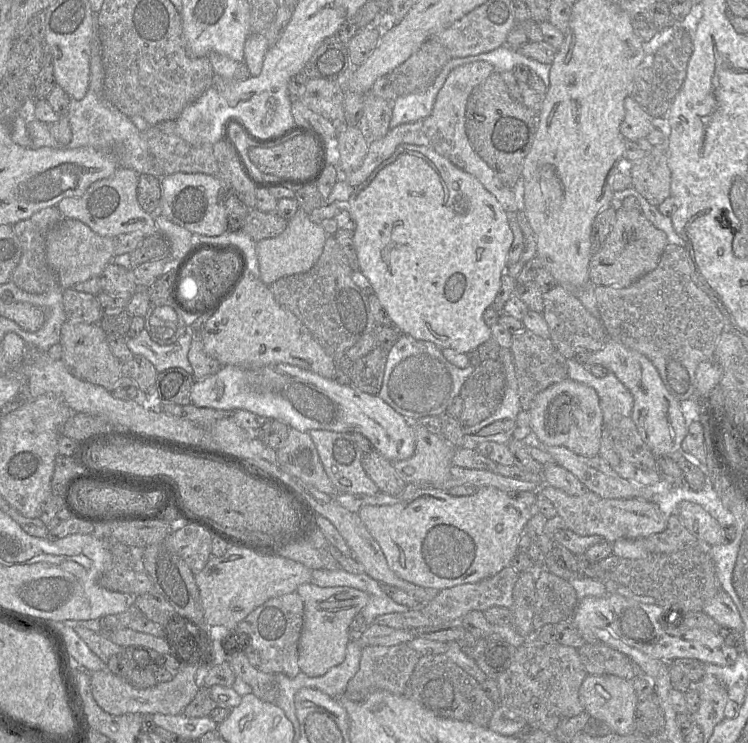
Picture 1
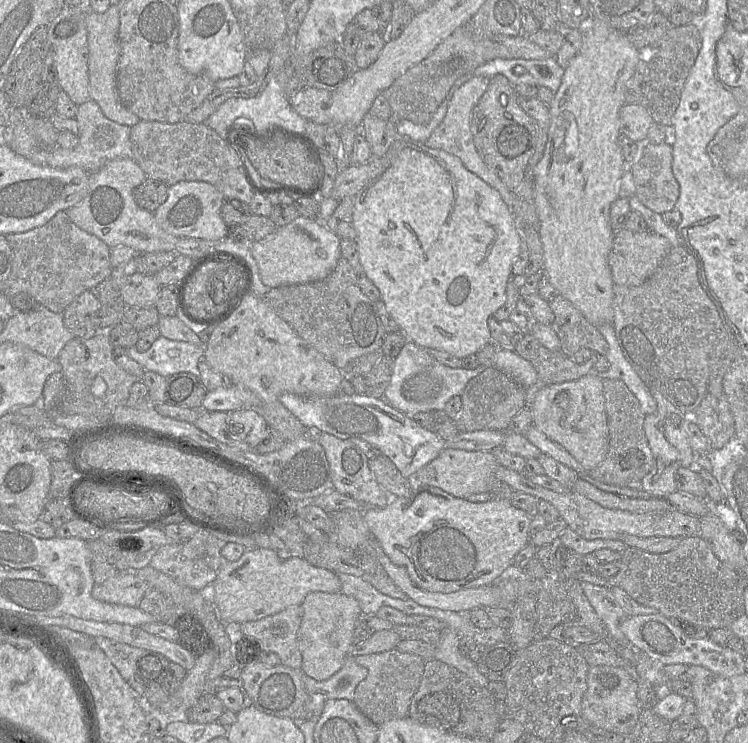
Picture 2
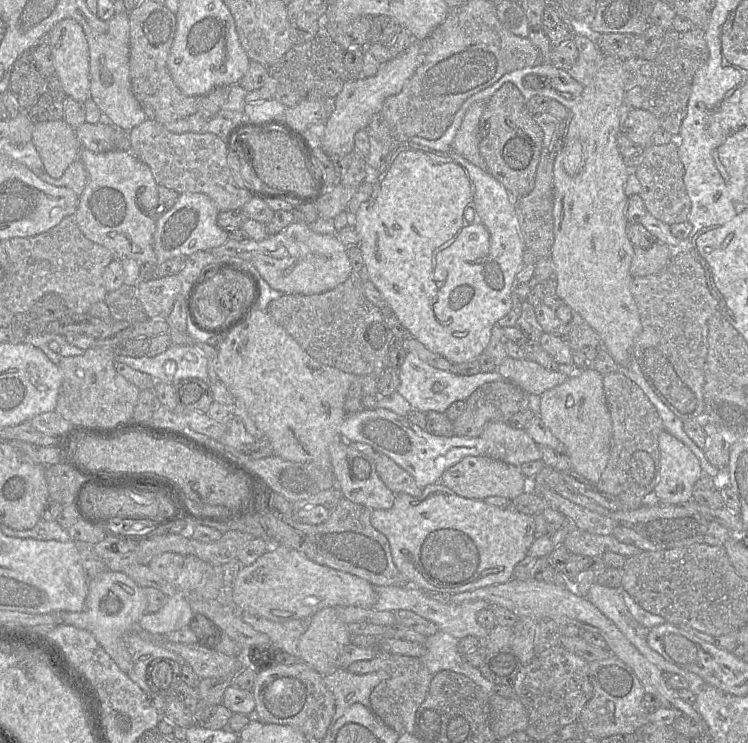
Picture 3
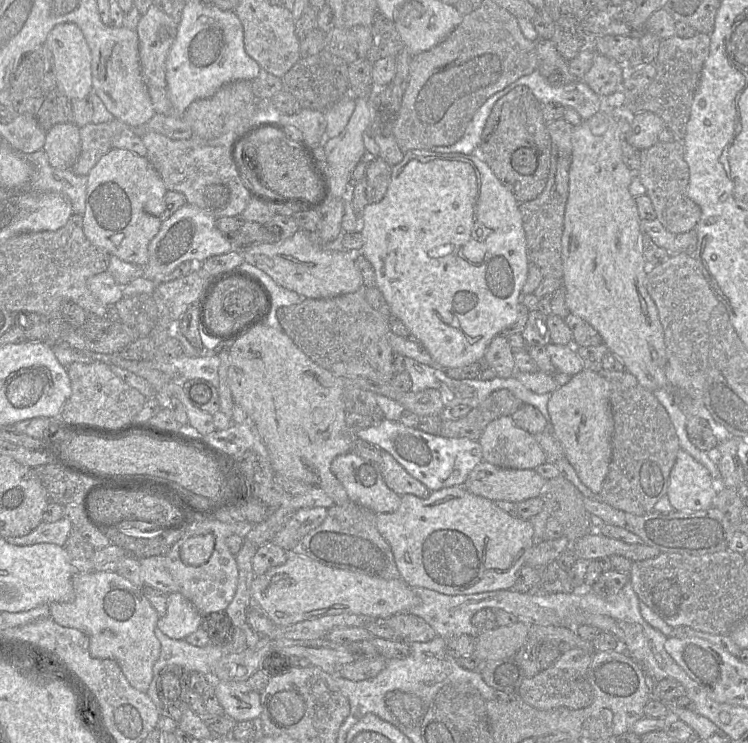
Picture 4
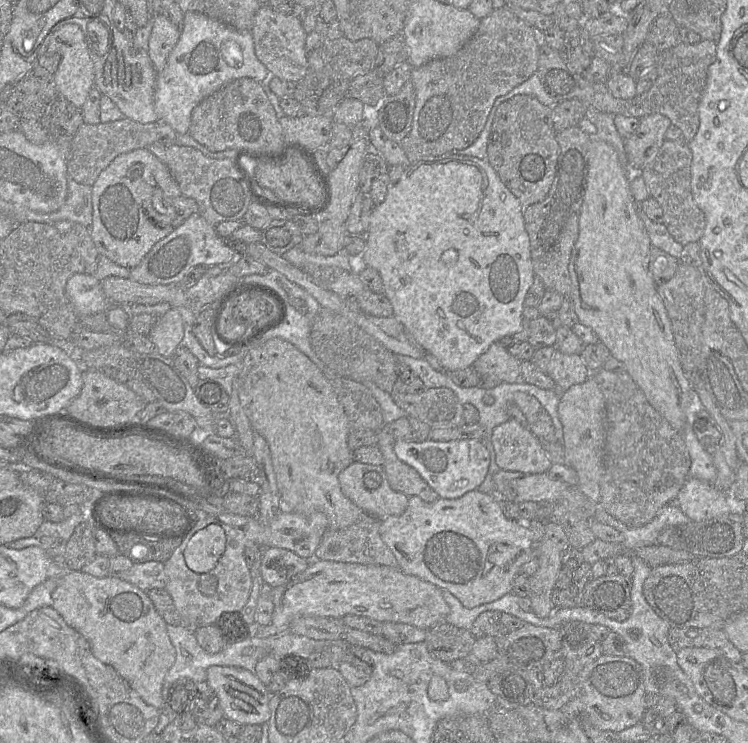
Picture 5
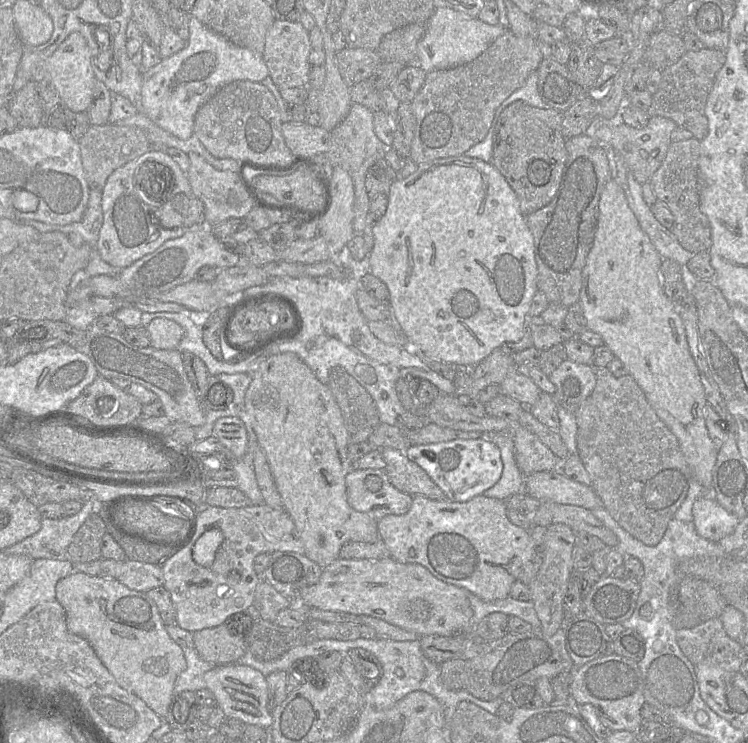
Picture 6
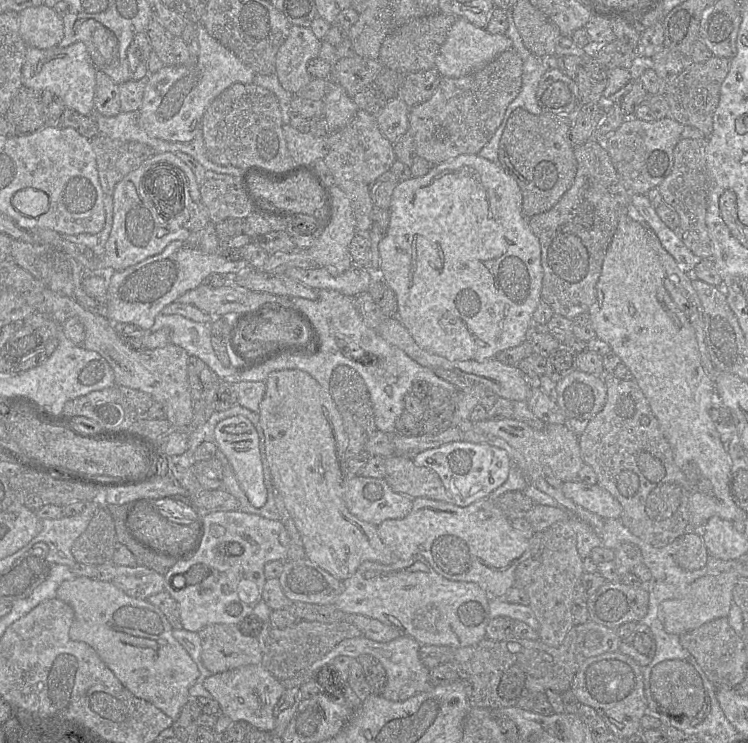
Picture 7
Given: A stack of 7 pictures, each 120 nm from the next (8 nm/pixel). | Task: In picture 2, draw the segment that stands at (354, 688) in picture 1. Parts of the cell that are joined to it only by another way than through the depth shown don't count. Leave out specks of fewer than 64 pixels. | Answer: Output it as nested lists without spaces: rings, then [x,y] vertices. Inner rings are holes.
[[[392,649],[356,656],[355,661],[368,670],[367,677],[357,685],[352,701],[362,714],[377,726],[392,719],[407,717],[411,699],[420,685],[426,660],[415,654]]]

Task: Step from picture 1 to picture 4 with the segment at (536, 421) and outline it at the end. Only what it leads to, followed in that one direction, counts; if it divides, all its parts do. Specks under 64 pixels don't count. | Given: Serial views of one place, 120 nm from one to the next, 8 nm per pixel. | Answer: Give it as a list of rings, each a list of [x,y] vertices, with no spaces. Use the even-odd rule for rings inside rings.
[[[583,369],[550,394],[547,407],[549,428],[561,443],[564,456],[580,481],[599,494],[612,457],[613,417],[608,382],[598,372]]]

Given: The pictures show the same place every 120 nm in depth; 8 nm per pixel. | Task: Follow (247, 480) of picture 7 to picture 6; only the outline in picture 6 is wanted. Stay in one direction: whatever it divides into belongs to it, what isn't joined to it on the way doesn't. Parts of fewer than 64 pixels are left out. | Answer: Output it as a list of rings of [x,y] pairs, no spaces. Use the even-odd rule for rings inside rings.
[[[238,417],[219,418],[214,423],[212,436],[237,458],[242,458],[248,451],[247,430]]]

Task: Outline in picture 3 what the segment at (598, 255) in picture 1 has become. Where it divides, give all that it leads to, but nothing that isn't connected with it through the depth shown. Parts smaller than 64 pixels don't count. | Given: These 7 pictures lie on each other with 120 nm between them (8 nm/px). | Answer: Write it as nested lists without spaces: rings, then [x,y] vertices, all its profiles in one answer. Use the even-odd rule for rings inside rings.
[[[656,241],[648,249],[635,248],[630,266],[632,277],[645,277],[661,272],[672,257],[672,248]]]

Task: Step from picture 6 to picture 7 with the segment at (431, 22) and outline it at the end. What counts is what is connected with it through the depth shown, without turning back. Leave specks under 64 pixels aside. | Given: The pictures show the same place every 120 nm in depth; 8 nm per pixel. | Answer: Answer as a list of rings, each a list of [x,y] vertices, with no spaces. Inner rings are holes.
[[[458,17],[449,29],[447,38],[436,56],[435,69],[442,77],[466,76],[480,70],[512,46],[511,39],[505,34],[491,34],[465,18]]]

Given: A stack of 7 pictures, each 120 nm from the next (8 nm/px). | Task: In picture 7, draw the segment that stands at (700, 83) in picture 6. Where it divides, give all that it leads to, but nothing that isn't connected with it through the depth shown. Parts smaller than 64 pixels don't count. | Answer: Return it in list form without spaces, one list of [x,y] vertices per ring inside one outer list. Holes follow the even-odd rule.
[[[712,56],[705,62],[694,63],[684,69],[675,78],[665,80],[664,93],[668,105],[668,117],[682,125],[698,128],[705,138],[713,131],[713,115],[720,99],[720,88],[729,71],[730,59]]]

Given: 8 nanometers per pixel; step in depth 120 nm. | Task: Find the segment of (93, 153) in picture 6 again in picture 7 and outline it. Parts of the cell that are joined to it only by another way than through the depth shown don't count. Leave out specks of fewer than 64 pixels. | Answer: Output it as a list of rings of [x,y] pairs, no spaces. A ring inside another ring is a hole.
[[[97,134],[90,140],[96,155],[99,182],[103,192],[112,196],[116,184],[155,154],[152,147]]]

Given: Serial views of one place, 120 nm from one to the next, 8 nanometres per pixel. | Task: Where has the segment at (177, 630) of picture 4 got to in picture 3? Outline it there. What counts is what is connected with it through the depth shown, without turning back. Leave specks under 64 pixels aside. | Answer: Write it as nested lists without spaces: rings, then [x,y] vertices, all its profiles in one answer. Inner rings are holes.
[[[177,593],[167,597],[164,605],[155,613],[145,613],[138,622],[138,628],[152,635],[165,635],[168,632],[189,626],[193,611],[188,602],[188,594]]]

